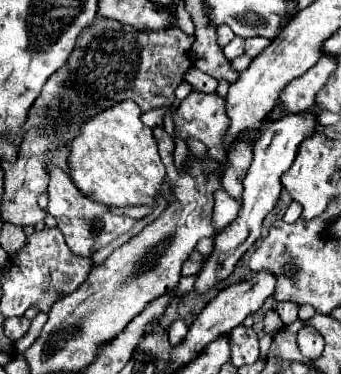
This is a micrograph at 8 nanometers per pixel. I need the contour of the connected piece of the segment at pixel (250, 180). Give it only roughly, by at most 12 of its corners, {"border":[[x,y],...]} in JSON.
{"border":[[315,114],[281,116],[253,144],[237,218],[215,234],[197,294],[229,278],[261,238],[281,174],[317,130]]}

